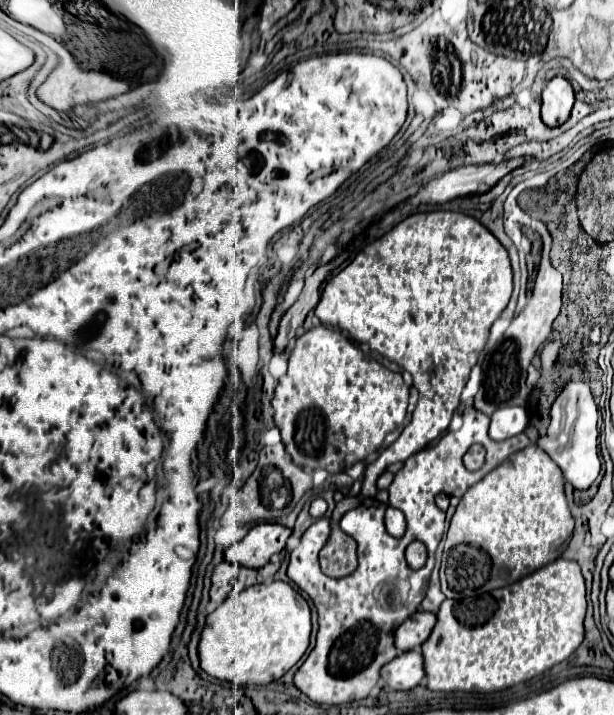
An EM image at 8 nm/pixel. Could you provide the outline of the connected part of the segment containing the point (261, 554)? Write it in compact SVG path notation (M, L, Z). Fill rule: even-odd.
M259 523L243 539L233 543L225 551L225 557L231 563L239 563L241 567L261 569L269 563L271 555L285 549L291 533L293 529L279 523Z

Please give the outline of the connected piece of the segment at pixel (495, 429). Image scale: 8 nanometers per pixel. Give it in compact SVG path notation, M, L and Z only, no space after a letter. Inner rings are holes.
M501 407L491 415L491 425L489 425L489 437L493 441L503 441L513 435L519 435L529 417L523 407Z

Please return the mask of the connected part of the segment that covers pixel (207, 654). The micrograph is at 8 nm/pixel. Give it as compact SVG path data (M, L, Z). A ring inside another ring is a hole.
M273 581L231 595L207 615L199 641L201 667L235 685L267 685L281 679L307 651L311 641L311 607L289 583Z

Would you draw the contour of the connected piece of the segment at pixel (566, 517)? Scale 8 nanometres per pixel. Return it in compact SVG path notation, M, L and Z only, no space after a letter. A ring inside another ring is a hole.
M527 445L523 451L507 457L499 467L475 483L459 501L445 539L441 561L441 591L445 597L483 595L495 587L505 587L539 567L555 561L565 551L565 543L575 527L573 515L565 497L565 479L555 461L537 445Z

